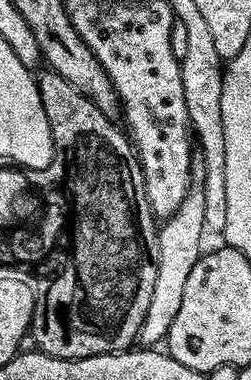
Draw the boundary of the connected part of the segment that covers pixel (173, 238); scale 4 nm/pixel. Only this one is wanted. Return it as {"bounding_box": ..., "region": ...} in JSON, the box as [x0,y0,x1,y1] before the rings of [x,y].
{"bounding_box":[138,153,205,349],"region":[[[198,153],[191,157],[191,187],[185,193],[185,201],[177,209],[177,213],[166,216],[158,228],[159,244],[157,245],[157,281],[153,285],[153,297],[149,300],[149,313],[139,330],[138,342],[144,348],[151,349],[162,344],[169,333],[169,325],[173,325],[173,317],[177,317],[177,309],[181,309],[181,297],[185,294],[185,280],[197,265],[199,256],[204,250],[205,236],[205,161]]]}

